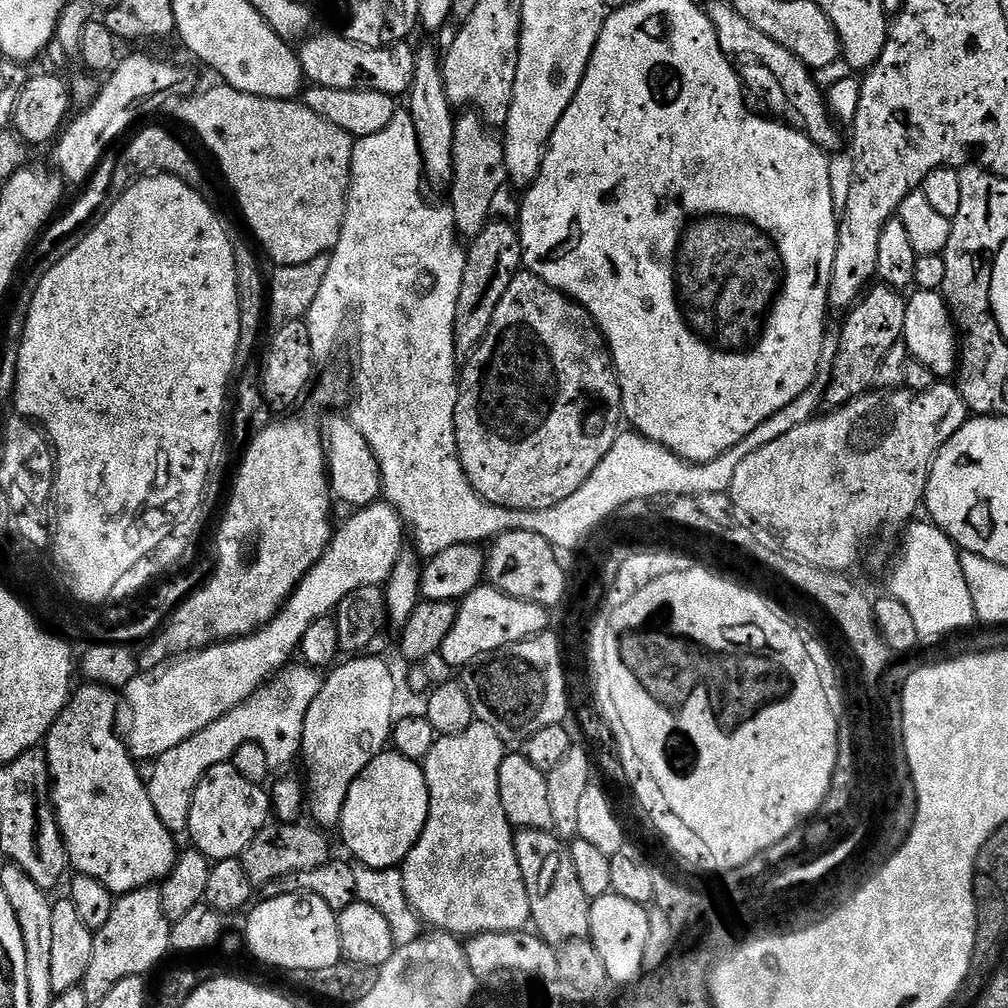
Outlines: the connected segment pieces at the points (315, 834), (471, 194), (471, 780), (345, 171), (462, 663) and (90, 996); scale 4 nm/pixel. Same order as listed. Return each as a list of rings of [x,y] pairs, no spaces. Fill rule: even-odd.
[[[272,822],[252,839],[238,859],[253,886],[274,882],[274,878],[314,870],[314,866],[325,864],[333,852],[324,836],[327,835],[321,829],[308,822]]]
[[[461,115],[454,130],[454,174],[450,185],[452,201],[450,207],[454,214],[456,231],[461,237],[471,238],[482,234],[490,222],[492,199],[500,192],[500,187],[508,180],[504,141],[479,115]]]
[[[474,722],[466,730],[462,730],[453,736],[440,736],[436,745],[430,750],[430,754],[422,762],[430,806],[426,826],[418,838],[418,842],[410,850],[410,854],[404,859],[402,871],[404,874],[404,885],[406,886],[406,898],[410,906],[420,915],[421,921],[433,929],[451,932],[457,938],[471,938],[473,936],[484,936],[488,932],[519,932],[531,921],[530,898],[526,894],[526,882],[522,878],[522,870],[518,866],[518,858],[514,854],[514,842],[512,837],[514,829],[512,823],[506,818],[506,810],[502,810],[502,798],[498,794],[498,770],[502,766],[506,755],[506,745],[490,726]]]
[[[219,87],[208,88],[204,93],[201,91],[199,94],[187,97],[188,113],[185,114],[184,120],[196,131],[197,138],[212,151],[212,156],[216,159],[216,164],[220,167],[220,172],[224,175],[229,190],[236,195],[236,204],[240,207],[240,212],[244,215],[249,230],[256,235],[256,240],[264,247],[265,254],[273,260],[273,265],[288,267],[301,266],[302,263],[310,262],[312,258],[316,258],[318,255],[331,253],[342,234],[342,222],[344,221],[344,211],[348,201],[348,183],[352,181],[352,145],[354,137],[346,134],[346,130],[338,130],[338,126],[334,126],[334,122],[326,122],[326,118],[318,118],[318,114],[314,114],[314,110],[310,110],[303,102],[297,102],[295,99],[271,100],[270,98],[240,92],[237,88]]]
[[[481,586],[463,600],[459,601],[454,618],[454,626],[450,626],[450,634],[446,634],[446,642],[442,642],[438,656],[444,659],[455,670],[464,669],[470,661],[479,656],[490,654],[499,648],[529,640],[531,636],[549,631],[549,609],[534,602],[526,602],[518,598],[510,598],[505,592],[491,586]]]
[[[159,887],[139,888],[133,892],[126,893],[125,896],[119,897],[112,905],[110,919],[106,921],[106,926],[95,929],[92,938],[90,966],[86,966],[86,974],[84,975],[84,983],[82,985],[89,1005],[95,1006],[98,1002],[102,1002],[102,998],[106,998],[106,994],[110,994],[110,990],[114,990],[114,986],[118,986],[118,982],[122,982],[122,978],[130,978],[131,976],[147,977],[149,975],[148,971],[164,955],[169,955],[172,947],[170,942],[171,933],[172,924],[162,910]]]

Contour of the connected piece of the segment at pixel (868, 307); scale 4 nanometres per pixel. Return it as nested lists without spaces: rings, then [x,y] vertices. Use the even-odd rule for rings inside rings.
[[[876,282],[865,291],[864,295],[852,305],[844,320],[844,329],[838,332],[838,367],[832,374],[832,383],[824,394],[824,404],[829,409],[841,408],[852,400],[873,391],[878,378],[878,366],[882,358],[890,351],[890,346],[901,343],[906,326],[906,306],[908,305],[903,291],[888,288]]]

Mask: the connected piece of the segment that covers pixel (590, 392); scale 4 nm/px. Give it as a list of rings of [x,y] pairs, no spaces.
[[[521,270],[506,286],[506,294],[502,294],[502,302],[498,302],[498,310],[494,310],[494,318],[490,322],[490,330],[482,338],[482,342],[471,356],[467,357],[465,366],[458,376],[456,394],[456,445],[462,462],[462,470],[466,478],[474,486],[474,490],[486,502],[503,508],[513,508],[519,512],[546,510],[550,506],[558,506],[565,498],[570,498],[590,474],[594,474],[594,466],[606,458],[606,450],[614,446],[617,436],[622,431],[622,394],[620,379],[616,376],[616,367],[612,364],[612,351],[600,333],[599,326],[592,321],[592,316],[582,305],[565,296],[556,288],[542,282],[540,276],[530,271]]]

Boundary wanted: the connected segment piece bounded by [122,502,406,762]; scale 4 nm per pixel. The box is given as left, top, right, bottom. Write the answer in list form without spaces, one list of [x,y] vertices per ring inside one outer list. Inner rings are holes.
[[[377,502],[370,504],[366,508],[362,508],[351,513],[353,516],[345,522],[344,525],[335,529],[332,542],[328,545],[327,550],[324,552],[324,557],[319,560],[315,566],[308,571],[302,578],[302,582],[292,592],[292,597],[286,601],[283,608],[277,616],[265,624],[259,632],[252,633],[251,636],[242,636],[239,640],[221,640],[218,644],[211,644],[208,648],[202,648],[195,652],[189,652],[179,658],[173,659],[171,663],[159,670],[144,670],[141,671],[132,681],[126,685],[122,690],[122,700],[128,703],[128,736],[126,732],[126,743],[128,746],[128,753],[132,755],[133,760],[137,762],[152,762],[156,758],[168,750],[173,750],[179,743],[184,742],[194,734],[198,734],[200,730],[205,730],[206,726],[210,726],[212,722],[218,721],[218,718],[222,718],[228,711],[234,710],[239,704],[243,704],[247,699],[251,698],[251,695],[258,691],[265,685],[266,682],[271,681],[274,675],[281,668],[289,663],[293,659],[294,653],[299,649],[300,639],[302,634],[306,634],[306,630],[310,630],[310,626],[315,620],[321,620],[324,616],[329,615],[335,608],[340,605],[342,598],[346,598],[346,594],[350,594],[354,590],[358,590],[362,586],[374,586],[375,584],[383,585],[388,579],[388,575],[394,570],[394,566],[398,562],[401,552],[405,551],[406,544],[404,544],[404,536],[406,540],[406,525],[400,518],[400,513],[387,502]]]

